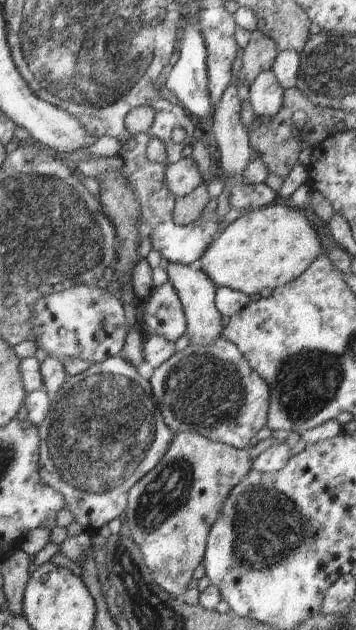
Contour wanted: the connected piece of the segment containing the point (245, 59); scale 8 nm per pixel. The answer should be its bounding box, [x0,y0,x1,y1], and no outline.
[235,29,278,85]

